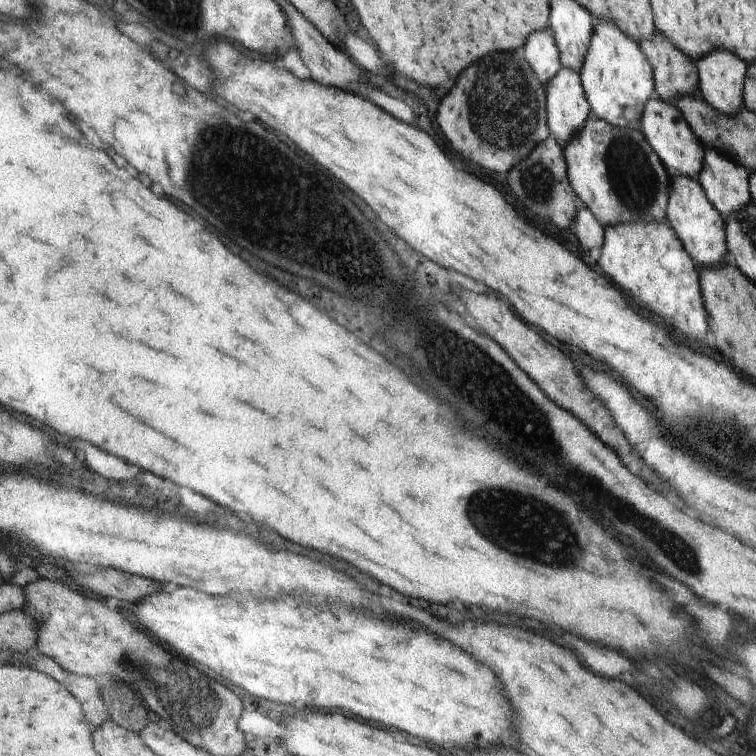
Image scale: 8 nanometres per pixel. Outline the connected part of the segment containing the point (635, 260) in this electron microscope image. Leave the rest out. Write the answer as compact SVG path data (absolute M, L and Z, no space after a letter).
M667 218L661 221L642 222L630 221L608 225L604 227L604 246L600 256L602 270L614 280L620 288L626 288L626 292L632 296L632 300L652 312L658 312L668 324L674 326L678 336L682 340L702 340L708 332L708 320L702 306L702 294L700 294L700 282L698 282L698 270L692 264L692 258L686 254L682 242L676 238Z

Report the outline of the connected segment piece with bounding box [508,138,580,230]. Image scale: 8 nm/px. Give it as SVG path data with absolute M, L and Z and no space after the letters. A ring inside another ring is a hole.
M549 138L534 148L526 160L518 162L518 166L508 172L508 184L510 184L512 192L518 196L518 200L530 212L534 212L546 220L552 220L556 226L566 230L566 228L572 228L580 204L573 186L568 182L569 178L566 178L567 161L564 160L564 156L560 146Z

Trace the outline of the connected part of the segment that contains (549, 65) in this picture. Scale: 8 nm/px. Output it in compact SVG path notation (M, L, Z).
M549 27L538 30L524 46L526 60L530 60L534 76L542 86L547 87L561 70L560 53L557 49L554 34Z

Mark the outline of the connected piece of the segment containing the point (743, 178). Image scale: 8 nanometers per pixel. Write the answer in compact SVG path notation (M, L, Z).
M714 148L706 150L706 168L702 168L702 176L697 176L696 180L724 216L745 207L753 199L748 192L748 172L720 156Z

